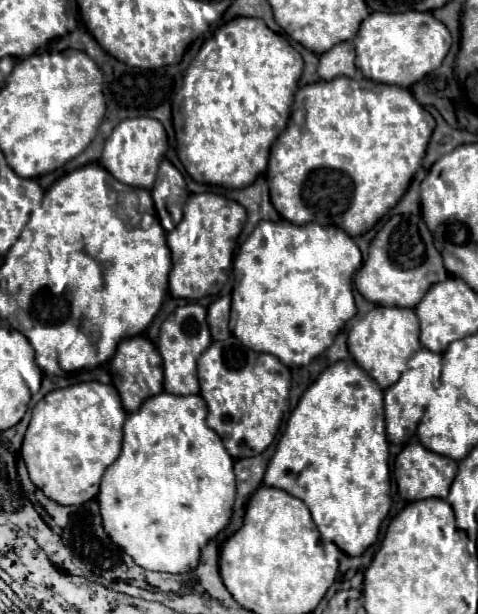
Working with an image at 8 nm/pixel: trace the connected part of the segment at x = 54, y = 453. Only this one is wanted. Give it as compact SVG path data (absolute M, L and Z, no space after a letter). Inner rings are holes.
M98 381L78 383L64 389L50 391L32 409L32 421L26 431L21 447L21 456L28 467L32 483L52 501L60 505L82 505L98 495L100 479L110 463L114 463L122 449L122 425L126 421L126 411L118 399L118 391L112 385Z

